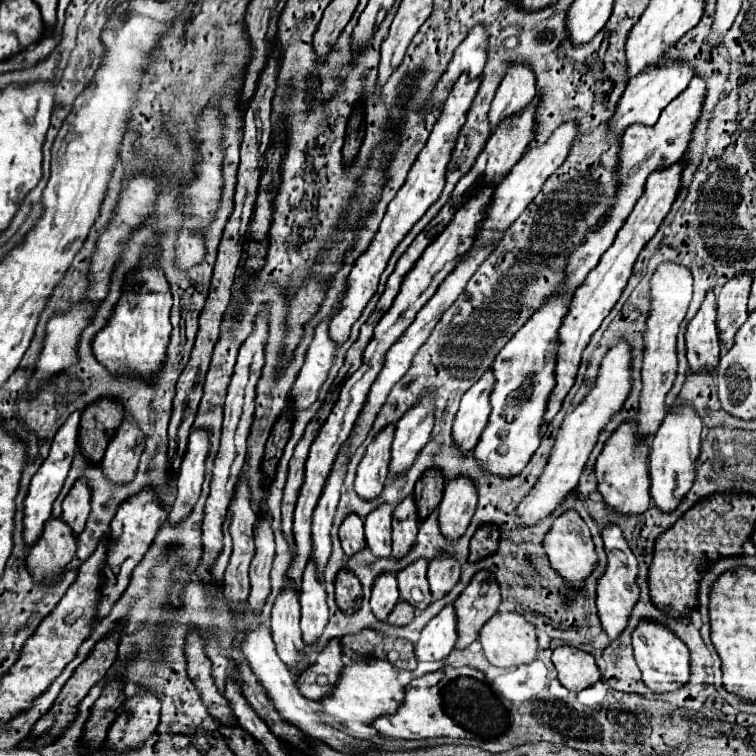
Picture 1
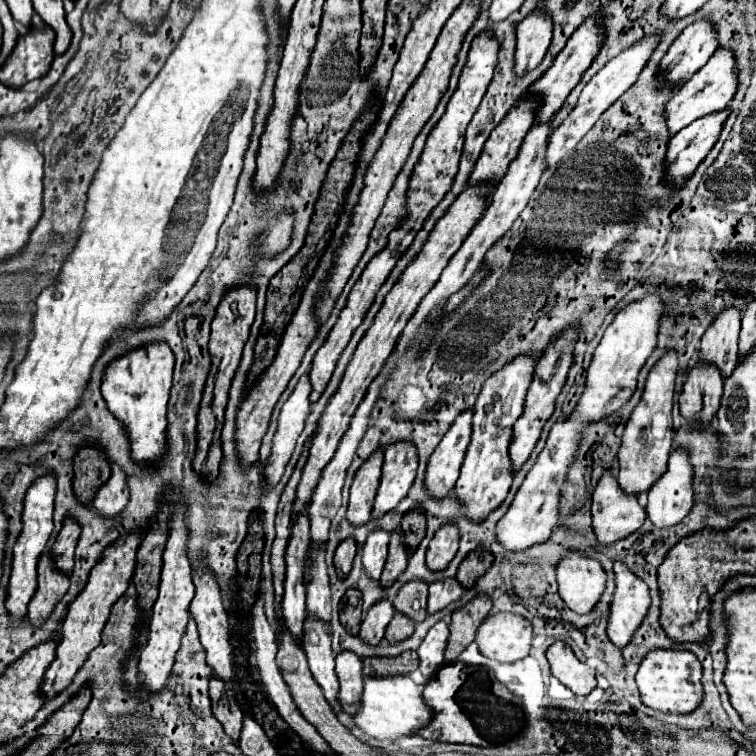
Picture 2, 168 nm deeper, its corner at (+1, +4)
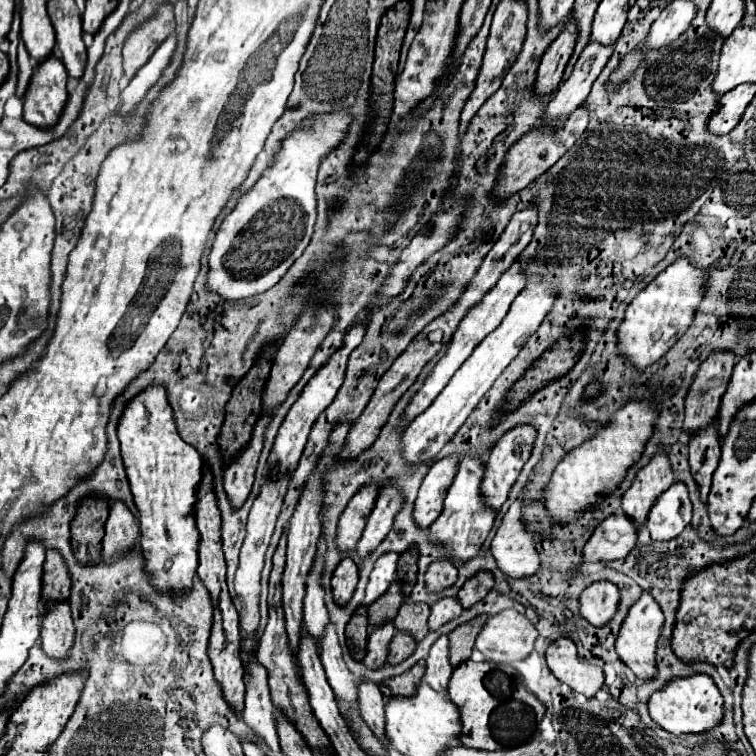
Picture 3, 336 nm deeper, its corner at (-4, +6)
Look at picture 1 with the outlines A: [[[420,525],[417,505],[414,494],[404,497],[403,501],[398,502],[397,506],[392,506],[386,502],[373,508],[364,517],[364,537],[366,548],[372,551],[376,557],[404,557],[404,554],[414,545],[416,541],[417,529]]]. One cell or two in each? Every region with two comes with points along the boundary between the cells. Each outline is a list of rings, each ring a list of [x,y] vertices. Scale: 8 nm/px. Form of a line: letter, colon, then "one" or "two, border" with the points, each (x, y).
A: two, border (394, 506), (391, 520), (392, 554)

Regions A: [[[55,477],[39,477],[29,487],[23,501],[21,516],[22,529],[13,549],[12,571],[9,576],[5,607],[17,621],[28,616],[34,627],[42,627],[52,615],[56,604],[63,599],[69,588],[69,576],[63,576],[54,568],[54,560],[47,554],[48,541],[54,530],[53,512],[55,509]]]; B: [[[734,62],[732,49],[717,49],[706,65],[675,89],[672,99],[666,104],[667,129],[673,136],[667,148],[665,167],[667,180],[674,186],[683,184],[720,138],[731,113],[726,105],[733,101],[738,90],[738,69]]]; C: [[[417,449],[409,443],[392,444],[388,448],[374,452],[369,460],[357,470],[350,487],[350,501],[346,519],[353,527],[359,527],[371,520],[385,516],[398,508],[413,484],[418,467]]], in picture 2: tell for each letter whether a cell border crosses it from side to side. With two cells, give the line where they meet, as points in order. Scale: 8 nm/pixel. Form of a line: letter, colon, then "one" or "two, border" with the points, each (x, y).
A: two, border (46, 554), (43, 554), (37, 562), (37, 586), (27, 604), (27, 614)
B: two, border (726, 108), (723, 107), (699, 116), (673, 134)
C: two, border (384, 452), (380, 478), (370, 509), (371, 519)

